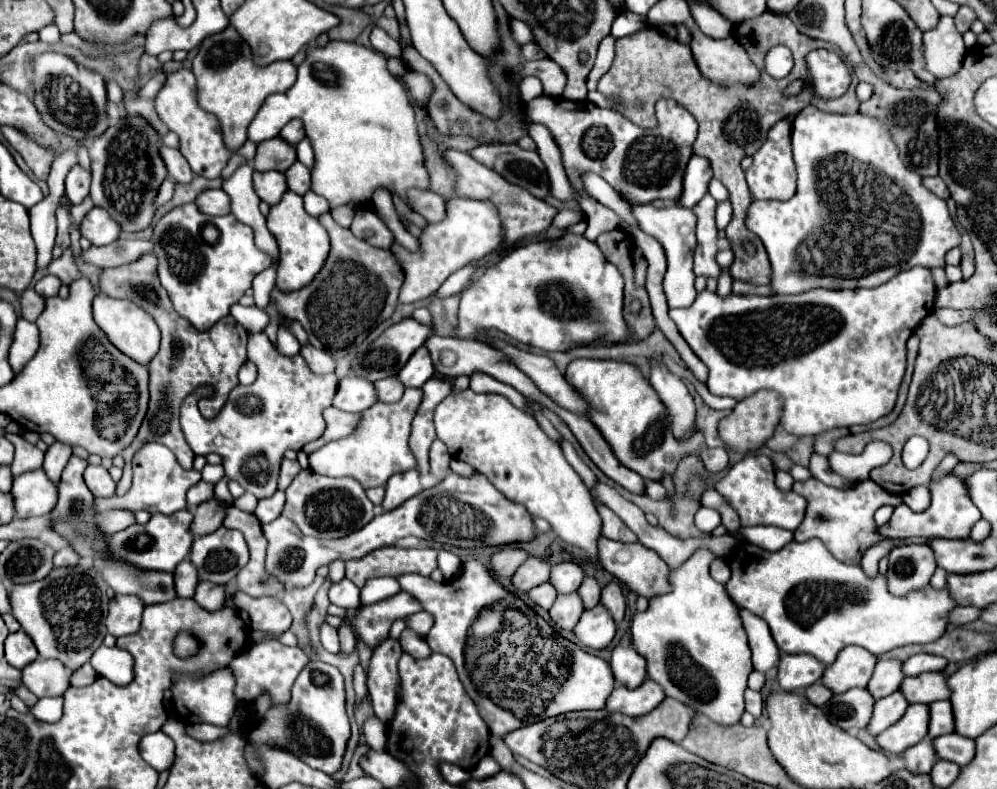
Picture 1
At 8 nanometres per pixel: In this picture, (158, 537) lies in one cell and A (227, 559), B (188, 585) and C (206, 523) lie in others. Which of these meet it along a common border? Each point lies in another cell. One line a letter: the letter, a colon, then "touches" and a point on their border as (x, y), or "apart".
A: touches (191, 546)
B: touches (179, 563)
C: touches (192, 522)

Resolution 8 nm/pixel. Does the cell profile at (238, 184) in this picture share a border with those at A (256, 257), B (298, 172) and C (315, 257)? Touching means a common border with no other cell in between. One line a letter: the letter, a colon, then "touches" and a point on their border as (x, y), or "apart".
A: touches (254, 236)
B: apart
C: touches (273, 238)

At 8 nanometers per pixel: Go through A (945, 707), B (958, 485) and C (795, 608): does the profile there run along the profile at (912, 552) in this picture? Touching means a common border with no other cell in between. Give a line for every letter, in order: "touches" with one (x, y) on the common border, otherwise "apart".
A: apart
B: touches (915, 540)
C: touches (902, 594)

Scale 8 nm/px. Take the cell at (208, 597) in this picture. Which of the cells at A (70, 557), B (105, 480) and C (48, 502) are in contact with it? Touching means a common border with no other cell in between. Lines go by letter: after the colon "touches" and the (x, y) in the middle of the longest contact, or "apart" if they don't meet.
A: apart
B: apart
C: apart

